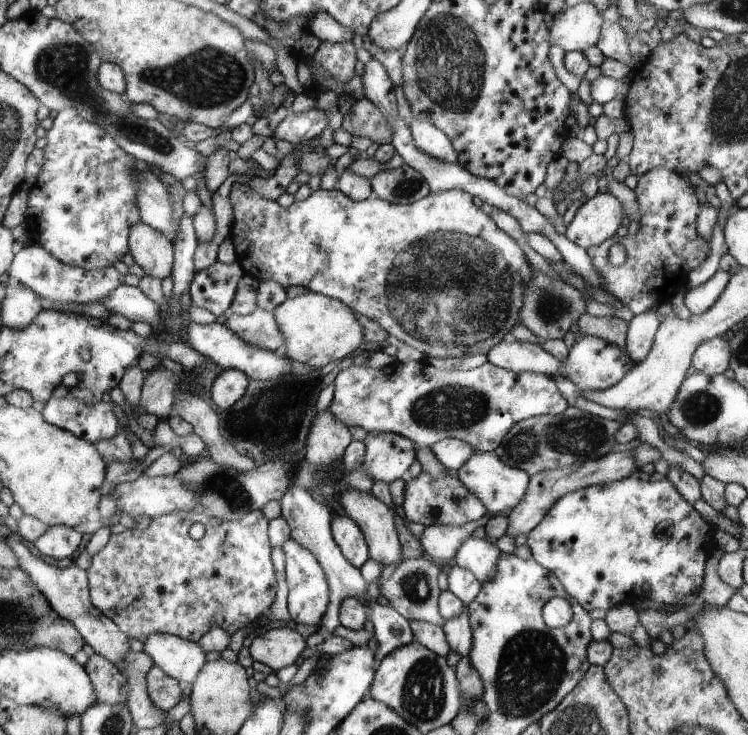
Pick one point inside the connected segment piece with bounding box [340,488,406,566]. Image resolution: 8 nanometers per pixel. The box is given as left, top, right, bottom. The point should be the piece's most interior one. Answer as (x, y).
(378, 521)

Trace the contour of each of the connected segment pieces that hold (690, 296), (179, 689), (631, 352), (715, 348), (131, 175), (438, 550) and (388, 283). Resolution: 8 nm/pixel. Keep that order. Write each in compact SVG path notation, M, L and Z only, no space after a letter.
M719 268L706 282L695 288L688 287L688 290L683 293L686 308L692 315L699 315L709 311L726 288L731 276L730 272Z
M158 665L146 673L147 693L160 710L168 711L183 698L183 684L167 675Z
M646 311L635 315L627 330L626 352L633 364L644 362L652 348L658 327L664 320L655 312Z
M720 337L701 342L691 358L692 371L710 376L723 375L730 366L729 342Z
M78 108L60 111L46 132L45 163L37 180L28 191L26 220L23 224L32 240L41 244L51 255L63 263L85 269L104 269L121 260L128 253L128 240L132 226L140 222L137 200L141 194L141 166L129 155L110 132L97 123L91 123Z
M487 510L482 518L461 525L427 526L419 538L426 556L434 559L445 568L450 566L452 564L453 554L461 545L461 542L465 538L468 538L479 526L485 527L492 515L492 512Z
M233 178L229 199L233 206L233 223L228 230L229 237L236 246L238 260L243 274L256 278L259 282L274 280L285 289L302 287L313 293L320 293L346 303L357 316L375 320L388 334L422 352L425 358L445 359L468 355L486 355L502 339L509 338L511 328L519 323L519 312L523 305L523 294L527 284L532 280L534 268L528 261L522 248L502 231L486 212L472 203L473 195L462 189L450 189L444 192L430 191L424 198L410 204L386 202L386 199L370 196L363 201L351 199L341 191L318 189L303 201L294 201L289 207L282 207L274 200L262 198L249 184L248 179L239 181Z

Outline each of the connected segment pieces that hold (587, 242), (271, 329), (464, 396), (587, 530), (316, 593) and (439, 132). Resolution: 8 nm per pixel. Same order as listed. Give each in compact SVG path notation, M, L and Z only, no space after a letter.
M610 192L588 199L566 227L566 238L585 249L598 246L622 224L624 204Z
M256 307L249 315L230 314L225 325L250 344L278 351L284 348L285 338L276 322L273 311Z
M423 361L394 362L381 368L360 368L360 365L340 371L334 380L335 393L328 409L347 426L359 426L366 431L385 432L409 438L417 448L431 447L445 438L460 439L478 451L493 451L517 422L564 413L569 408L560 388L552 377L537 372L517 373L486 361L469 371L443 371Z
M638 470L622 480L614 481L607 485L592 485L561 496L549 510L549 513L542 519L542 522L527 534L527 544L536 562L541 563L549 571L553 571L571 598L581 603L587 611L595 608L612 609L618 605L624 605L625 602L636 605L637 602L646 599L654 600L654 602L664 606L678 606L678 604L682 604L682 600L688 594L693 593L696 588L702 586L705 579L706 561L710 558L712 552L717 549L714 546L714 542L712 542L712 526L708 524L708 521L704 522L704 519L696 508L690 506L690 502L682 496L677 487L664 475L657 471L652 474L646 474L644 471Z
M294 538L288 539L283 544L286 559L285 575L289 593L287 597L287 609L289 615L296 623L318 624L321 626L322 614L328 606L328 582L324 568L318 562L318 558L308 548L303 547Z
M413 117L409 127L414 146L424 154L451 165L457 162L457 151L445 131L435 126L434 123L430 123L429 120L419 117Z

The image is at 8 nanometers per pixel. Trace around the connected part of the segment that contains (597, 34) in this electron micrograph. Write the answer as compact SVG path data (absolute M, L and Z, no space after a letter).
M590 1L568 8L551 23L550 42L566 51L582 51L600 40L604 18Z

